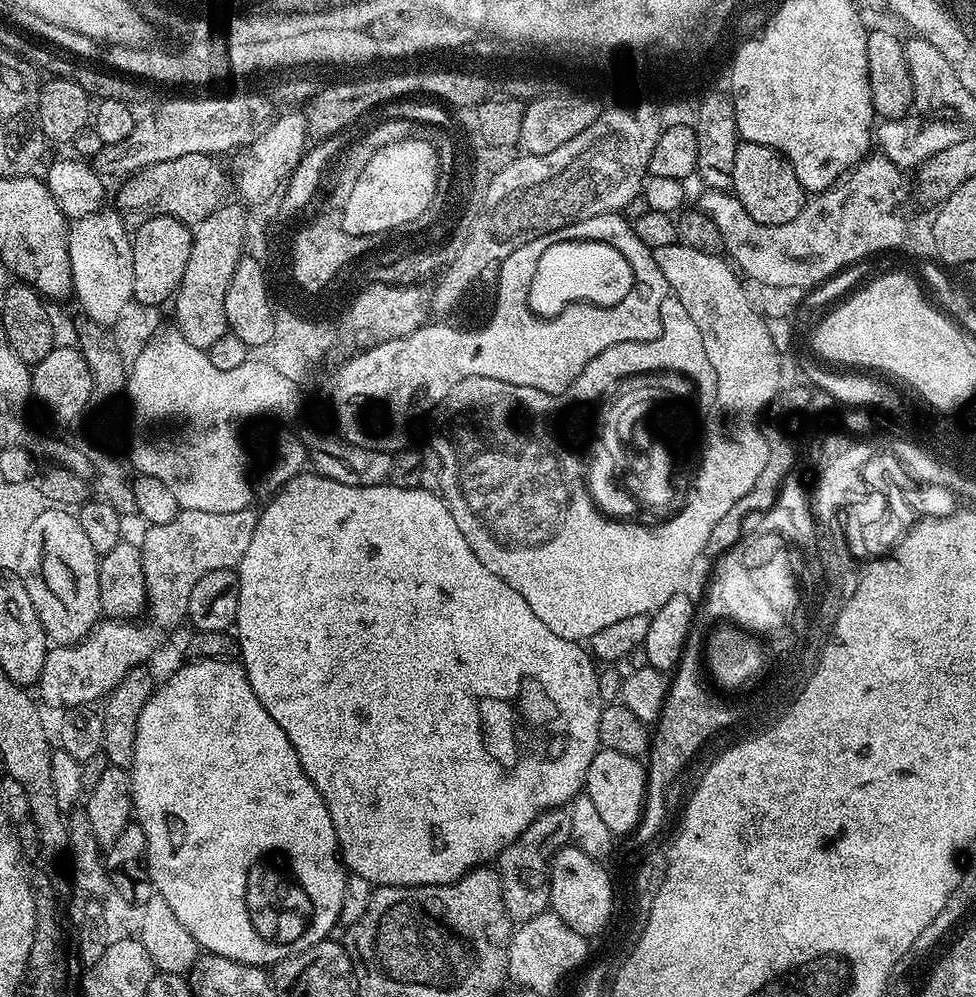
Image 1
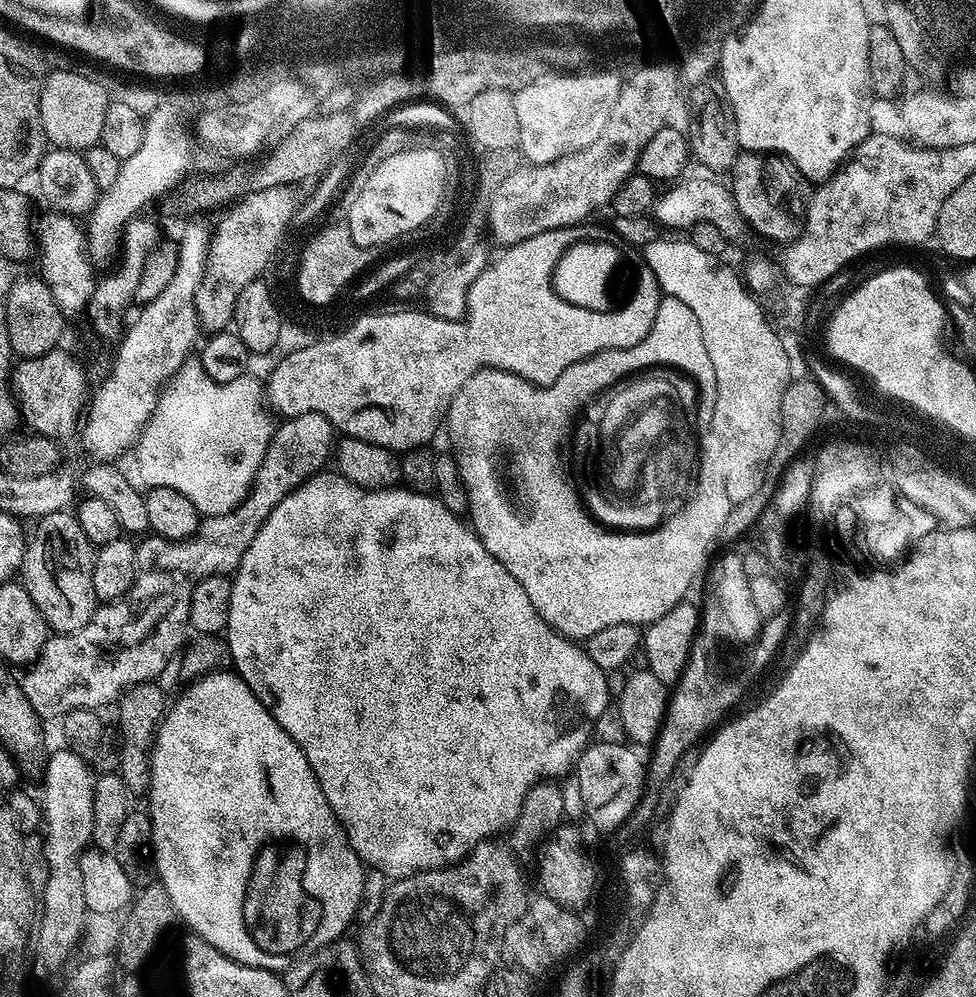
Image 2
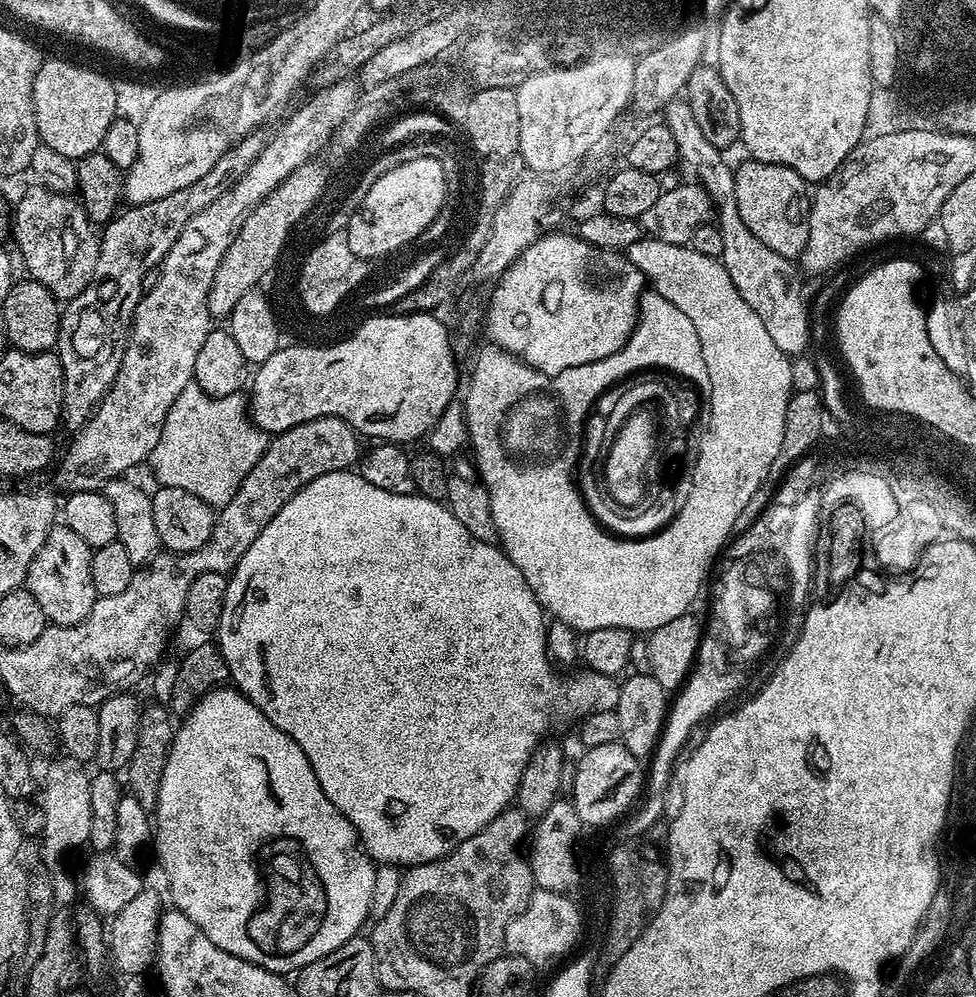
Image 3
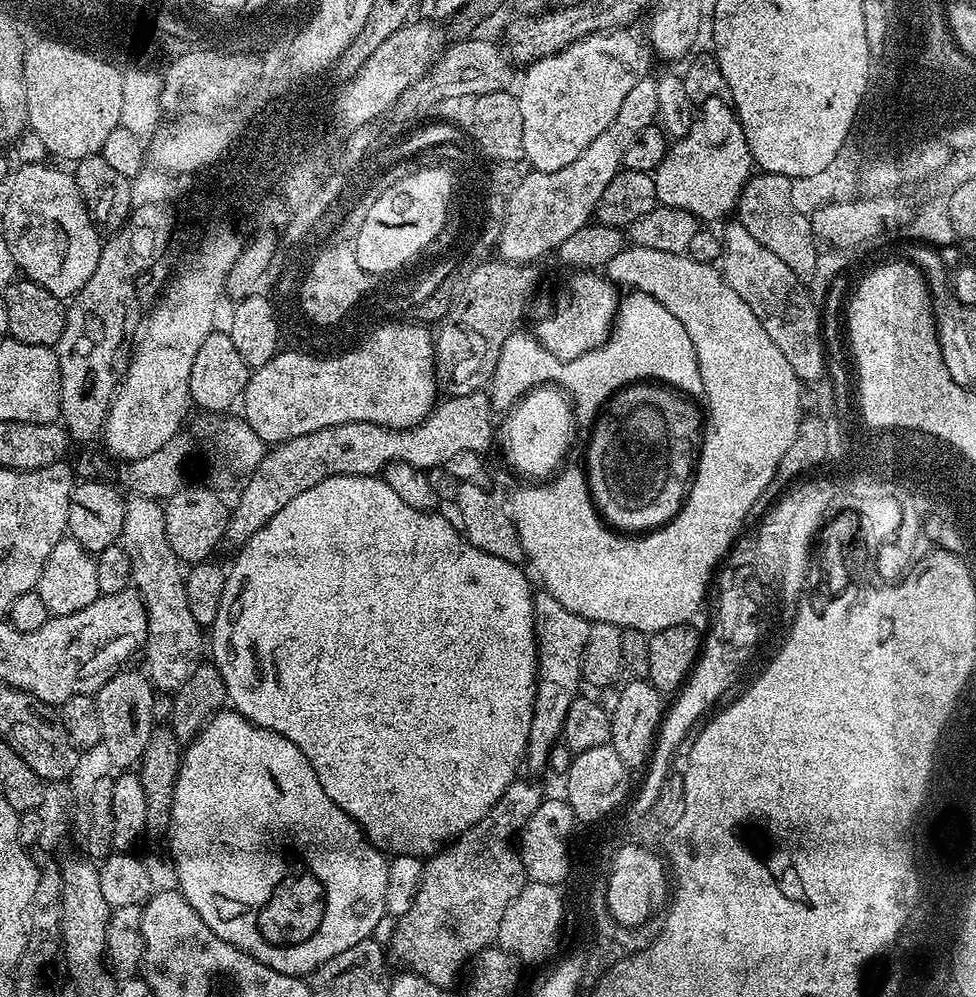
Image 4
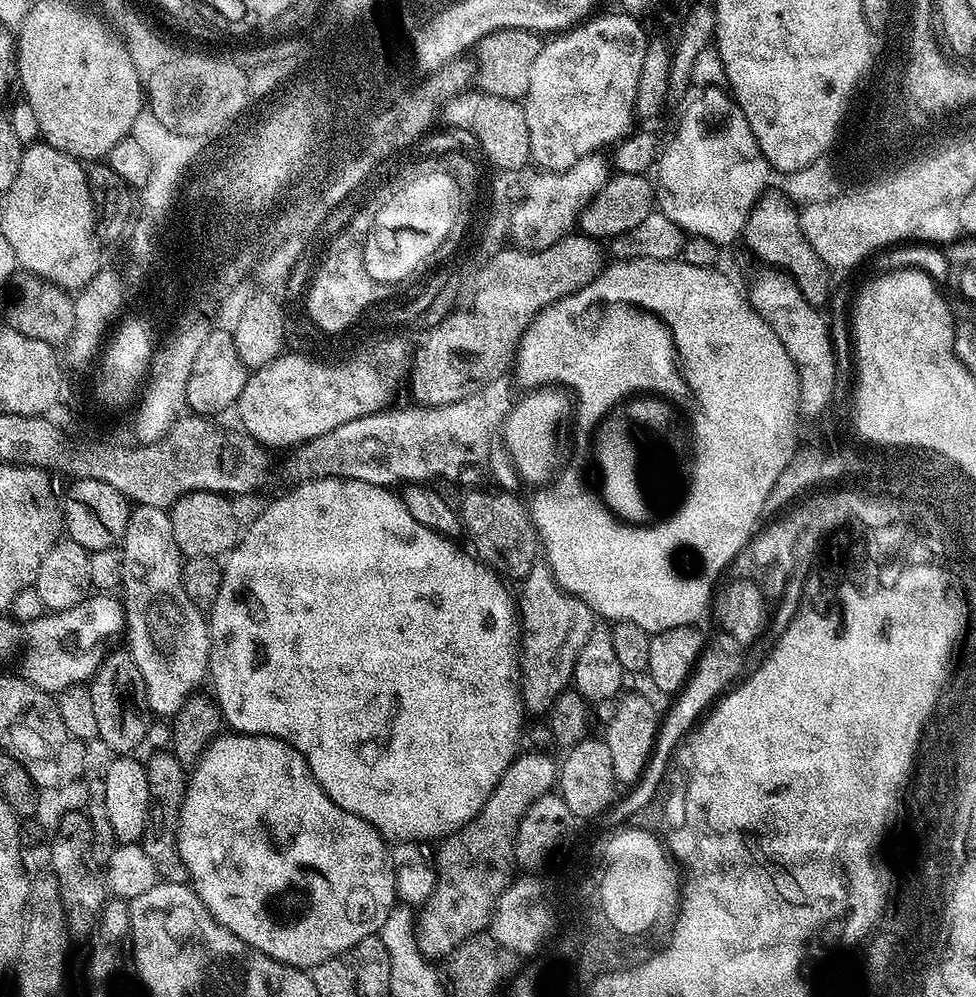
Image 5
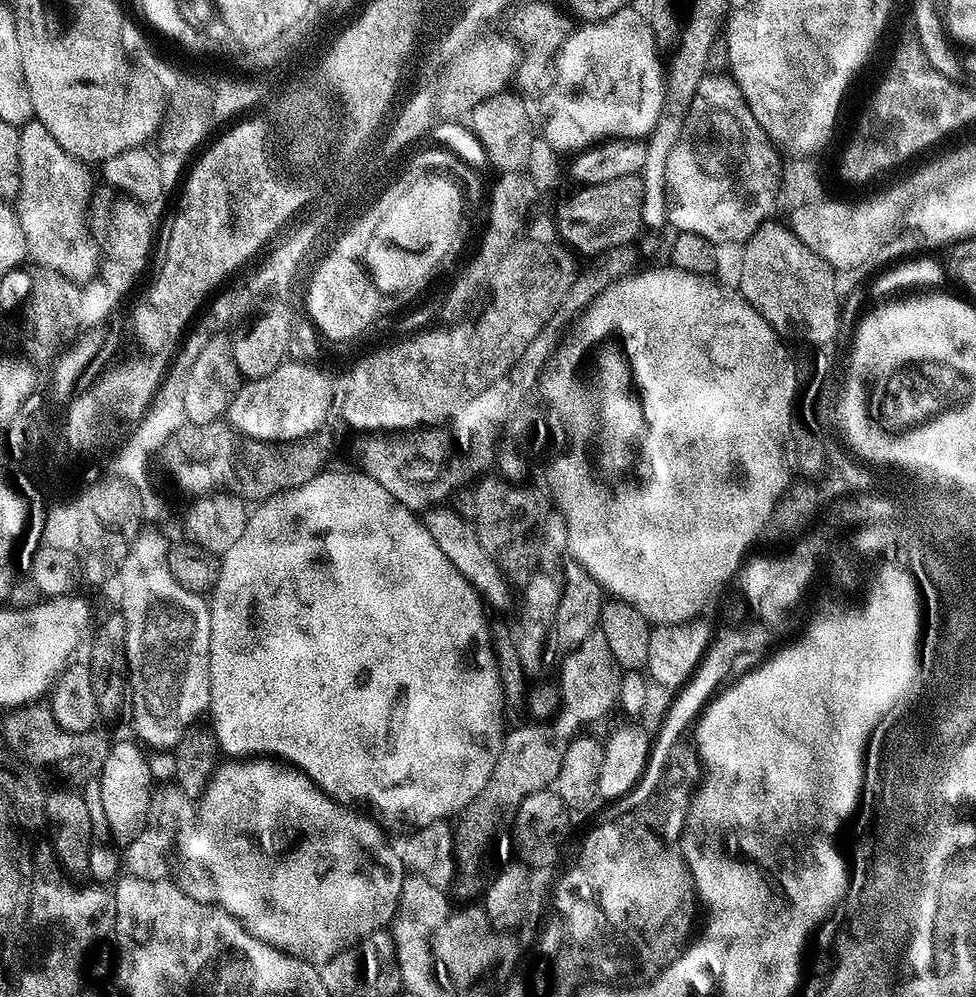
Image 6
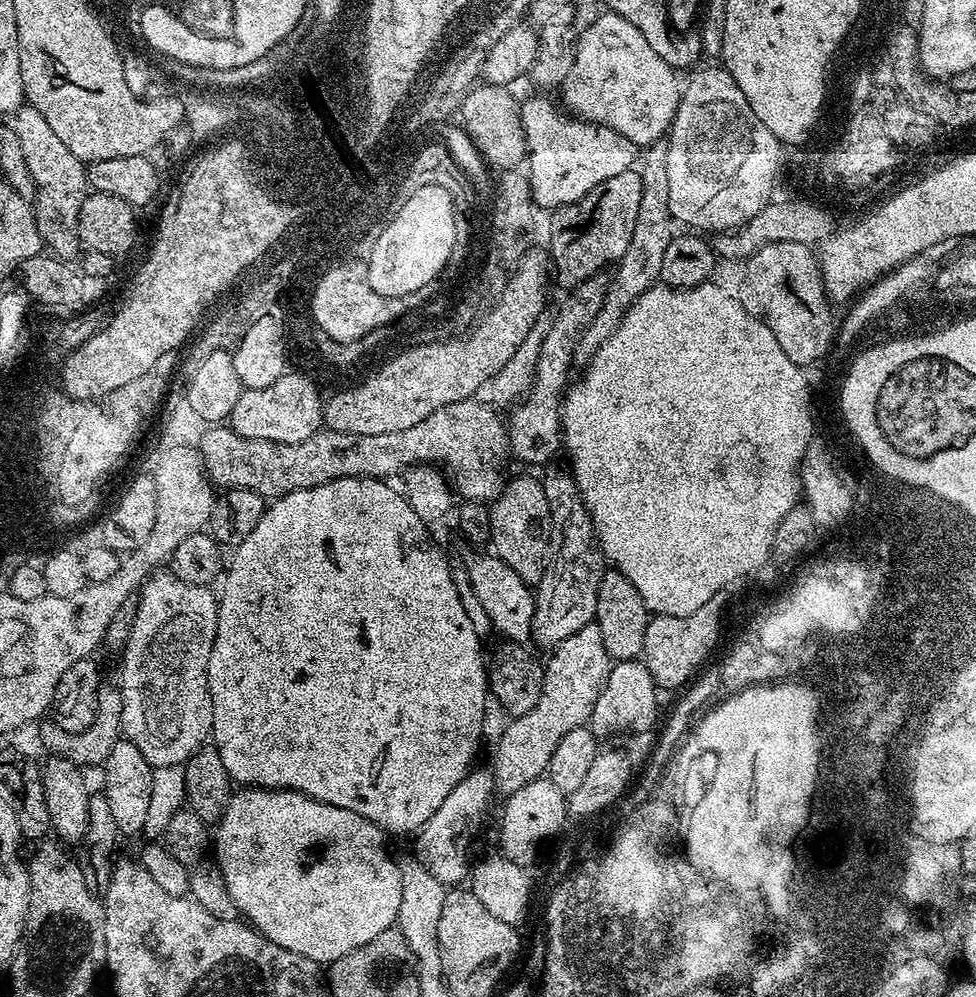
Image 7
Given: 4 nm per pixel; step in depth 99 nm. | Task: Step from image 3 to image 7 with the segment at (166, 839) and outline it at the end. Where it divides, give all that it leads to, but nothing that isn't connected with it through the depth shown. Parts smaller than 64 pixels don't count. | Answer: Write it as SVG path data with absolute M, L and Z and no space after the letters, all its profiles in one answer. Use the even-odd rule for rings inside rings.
M244 786L236 791L229 795L226 810L214 828L215 863L222 870L230 896L234 898L251 927L262 933L270 942L274 942L294 954L302 954L302 958L312 960L315 964L327 966L338 958L342 958L342 954L350 954L350 950L358 950L358 946L366 946L366 942L370 942L370 938L378 938L378 934L382 934L382 930L396 924L398 906L402 906L402 874L399 863L395 859L392 861L392 856L388 853L387 846L384 845L386 836L380 831L379 826L362 818L362 814L354 814L354 810L342 810L338 806L323 804L321 800L316 800L301 792L294 792L291 788Z

